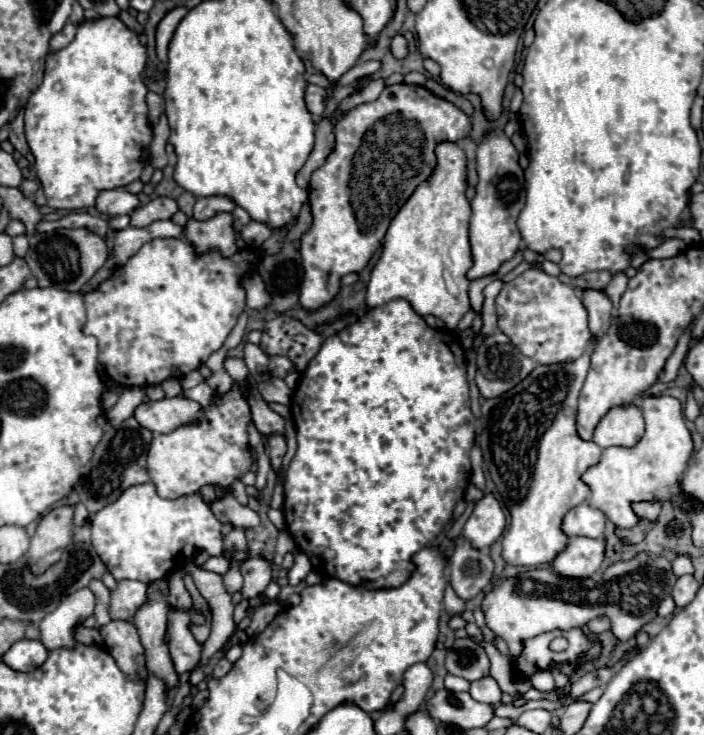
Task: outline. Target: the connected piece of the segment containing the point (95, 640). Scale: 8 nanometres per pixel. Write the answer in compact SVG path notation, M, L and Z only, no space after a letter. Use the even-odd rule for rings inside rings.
M76 626L74 630L74 640L80 642L80 644L102 644L102 638L100 638L100 632L94 630L94 628L84 628L84 626Z

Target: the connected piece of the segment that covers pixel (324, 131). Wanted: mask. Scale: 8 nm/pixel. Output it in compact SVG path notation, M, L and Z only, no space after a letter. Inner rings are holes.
M326 116L318 122L316 126L316 146L314 146L314 152L310 154L310 158L306 160L304 168L298 172L296 176L296 182L300 188L308 188L308 182L310 182L310 174L320 168L326 158L332 154L334 150L334 116Z

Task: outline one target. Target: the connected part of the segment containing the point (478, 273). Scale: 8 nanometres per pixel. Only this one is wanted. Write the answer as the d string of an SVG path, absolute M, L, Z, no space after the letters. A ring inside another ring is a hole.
M490 132L478 144L476 150L476 170L478 184L476 194L470 200L472 220L470 220L470 244L474 266L468 270L468 278L482 278L496 272L506 260L510 260L520 248L520 232L516 228L518 212L524 208L526 190L524 190L524 172L518 164L518 152L510 138L500 132Z

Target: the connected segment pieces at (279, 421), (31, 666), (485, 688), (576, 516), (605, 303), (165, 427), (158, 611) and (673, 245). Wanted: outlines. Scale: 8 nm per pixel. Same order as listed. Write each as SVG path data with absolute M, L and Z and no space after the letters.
M264 402L252 404L252 420L260 434L268 436L270 432L282 432L284 434L284 418L276 412L272 412Z
M20 640L12 644L10 650L4 654L4 662L20 672L32 672L40 668L48 658L48 650L40 640Z
M486 676L482 680L472 682L470 694L474 696L474 700L482 700L482 702L488 702L488 704L498 704L500 698L502 698L502 690L492 676Z
M582 502L578 508L572 508L564 516L562 530L568 536L602 536L604 534L604 524L606 516L602 510L590 506L588 502Z
M590 290L590 292L584 294L584 304L586 304L586 310L588 310L588 325L592 332L592 342L596 342L597 333L610 320L612 302L608 300L608 296L602 290L598 290L598 292Z
M184 396L162 398L158 402L140 404L134 418L154 434L172 432L184 424L196 424L204 418L204 408Z
M150 588L148 604L138 610L138 614L134 616L134 624L146 650L148 674L158 676L166 684L166 690L172 690L178 686L178 672L166 644L166 612L166 598Z
M672 238L672 240L660 244L658 248L650 250L648 256L650 256L650 258L662 258L662 260L664 260L664 258L672 258L672 256L684 252L684 250L686 250L686 244L684 244L682 240L678 240L678 238Z

